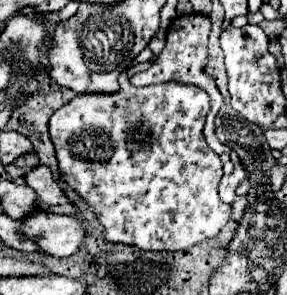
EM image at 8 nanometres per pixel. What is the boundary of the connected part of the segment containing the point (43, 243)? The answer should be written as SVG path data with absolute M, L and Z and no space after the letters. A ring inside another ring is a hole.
M36 212L24 220L22 234L38 244L38 252L52 256L74 254L86 238L86 222L76 216L58 216L48 212Z

